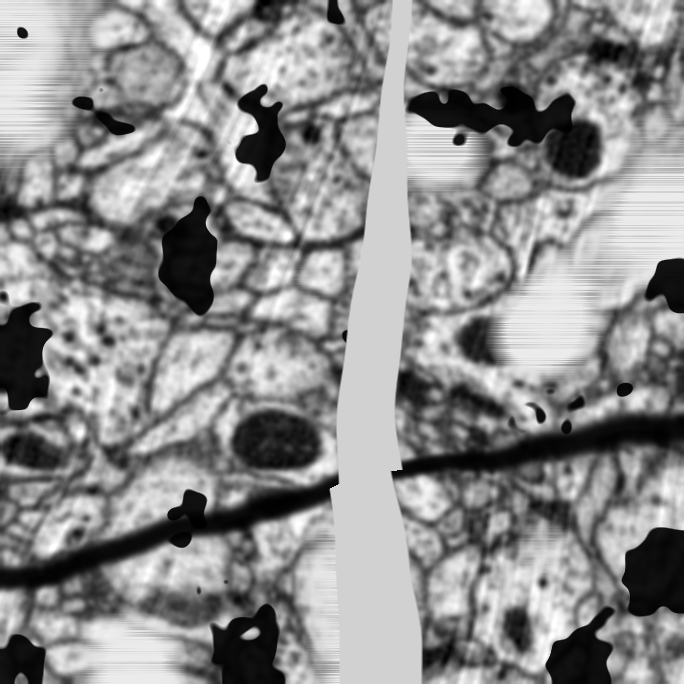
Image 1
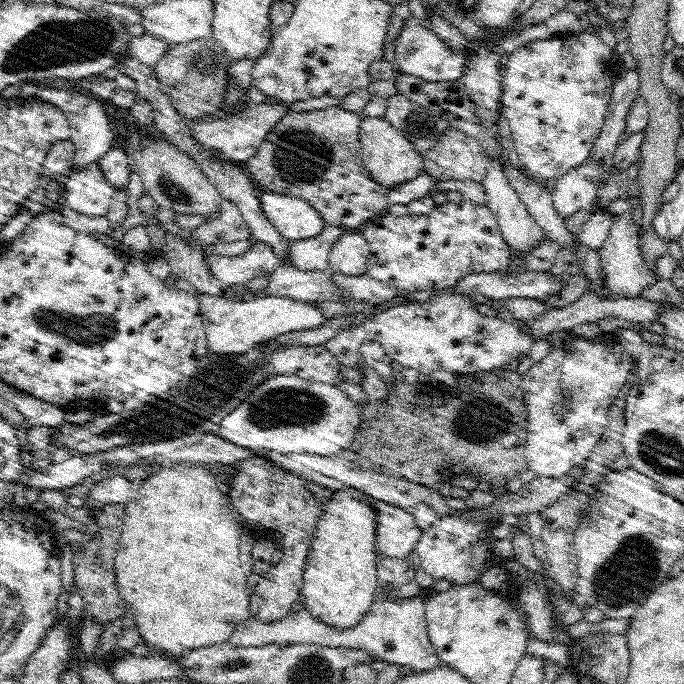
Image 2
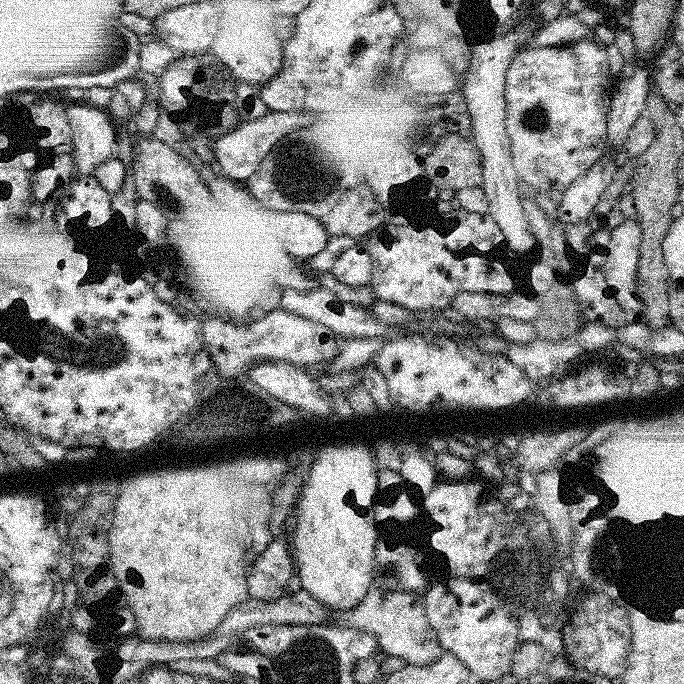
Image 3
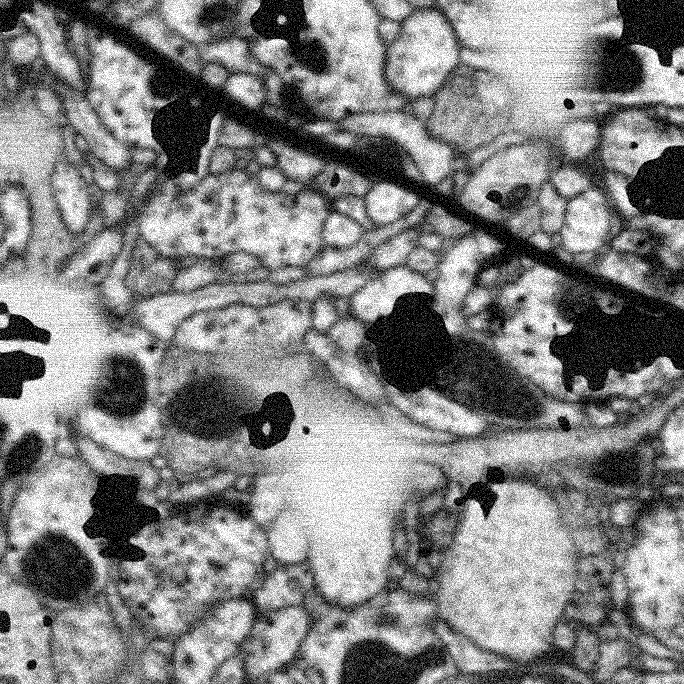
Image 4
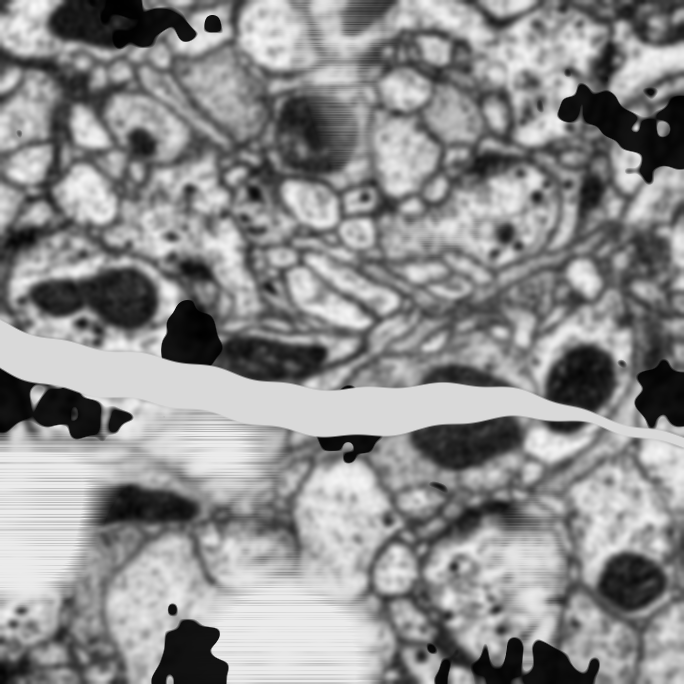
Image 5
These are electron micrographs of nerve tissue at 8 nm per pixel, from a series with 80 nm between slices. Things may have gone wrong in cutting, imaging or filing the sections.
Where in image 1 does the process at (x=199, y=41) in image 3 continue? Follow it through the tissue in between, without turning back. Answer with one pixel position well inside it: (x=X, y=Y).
(x=113, y=30)

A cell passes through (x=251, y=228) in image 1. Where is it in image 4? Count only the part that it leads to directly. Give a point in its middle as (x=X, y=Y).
(x=393, y=199)

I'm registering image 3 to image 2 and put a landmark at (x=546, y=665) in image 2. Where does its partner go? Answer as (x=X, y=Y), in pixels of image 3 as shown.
(x=544, y=650)

